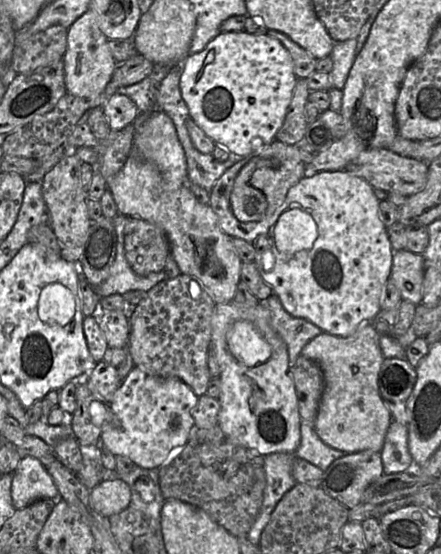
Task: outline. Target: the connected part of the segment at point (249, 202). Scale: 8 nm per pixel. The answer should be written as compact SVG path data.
M256 156L237 175L231 193L230 204L234 216L240 222L258 222L267 210L266 196L254 188L250 179L253 172L262 167L278 166L276 158L262 158Z

